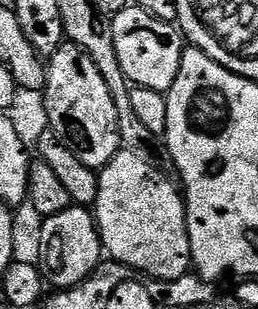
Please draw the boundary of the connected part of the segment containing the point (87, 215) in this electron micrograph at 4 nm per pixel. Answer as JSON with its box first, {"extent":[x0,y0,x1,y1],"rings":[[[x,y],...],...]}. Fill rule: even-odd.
{"extent":[38,205,104,290],"rings":[[[72,205],[52,217],[42,218],[39,229],[38,264],[48,286],[56,290],[68,289],[81,283],[99,266],[104,256],[103,241],[99,238],[99,227],[95,224],[95,215],[90,208]]]}

